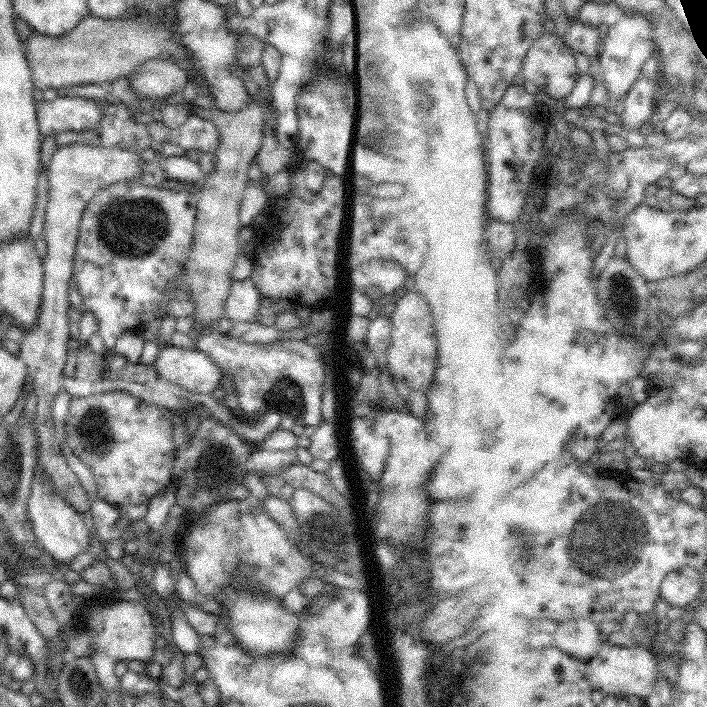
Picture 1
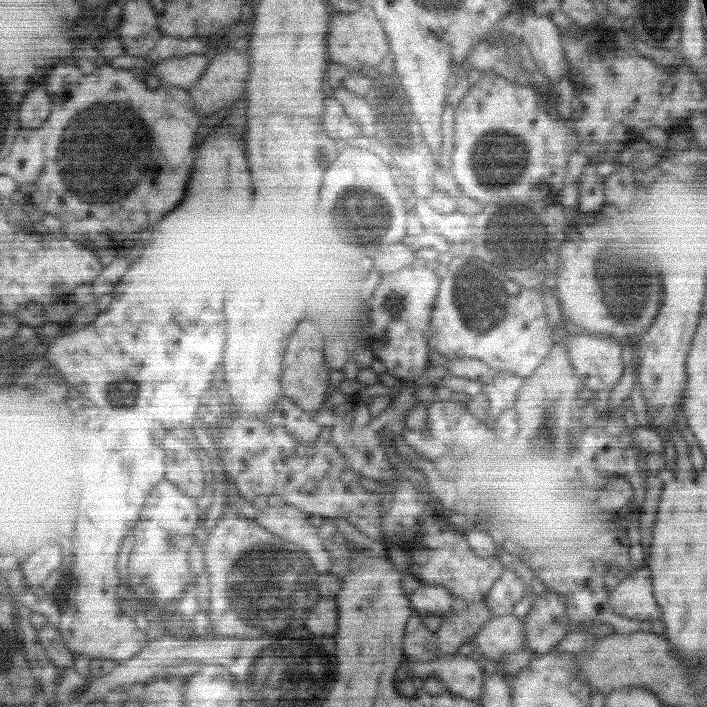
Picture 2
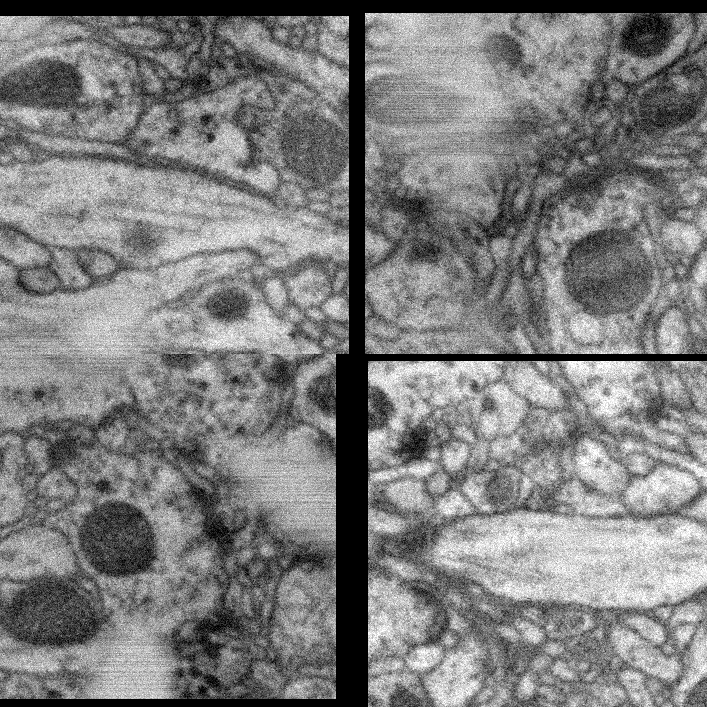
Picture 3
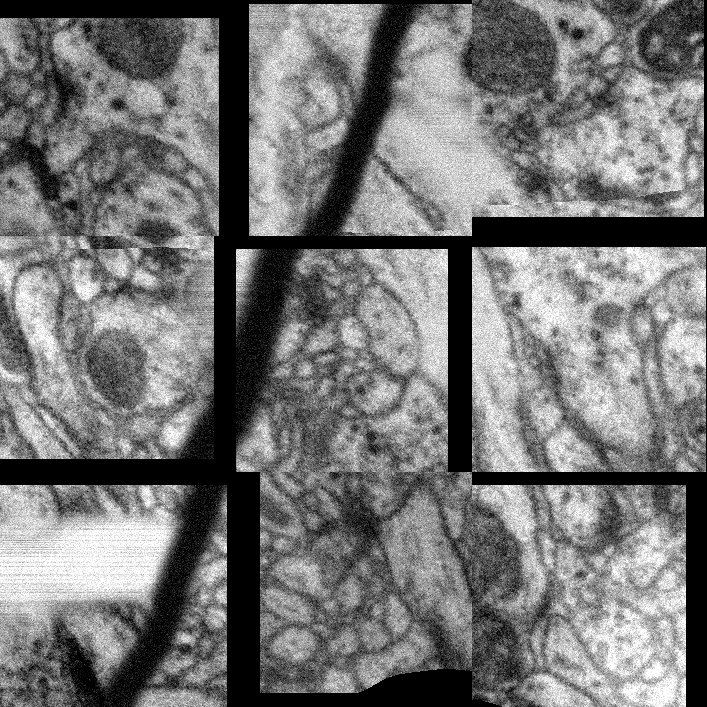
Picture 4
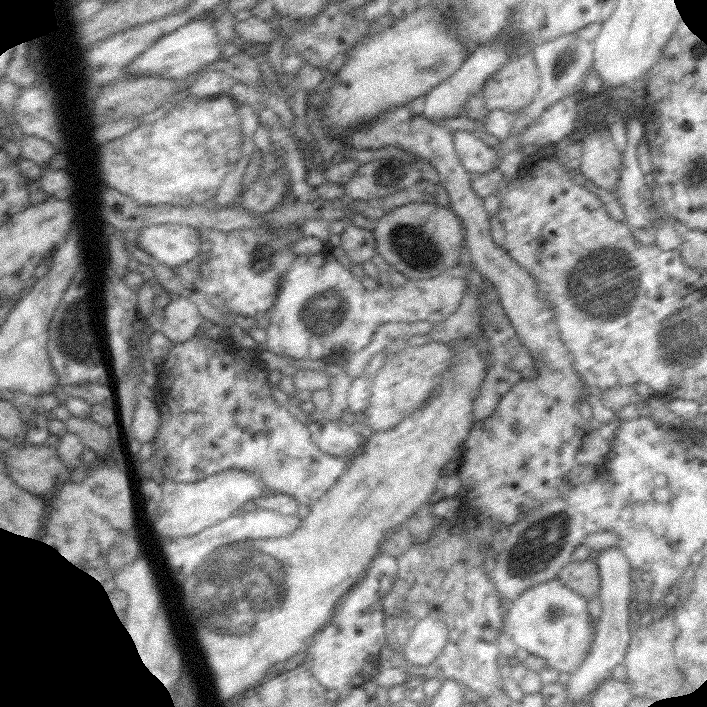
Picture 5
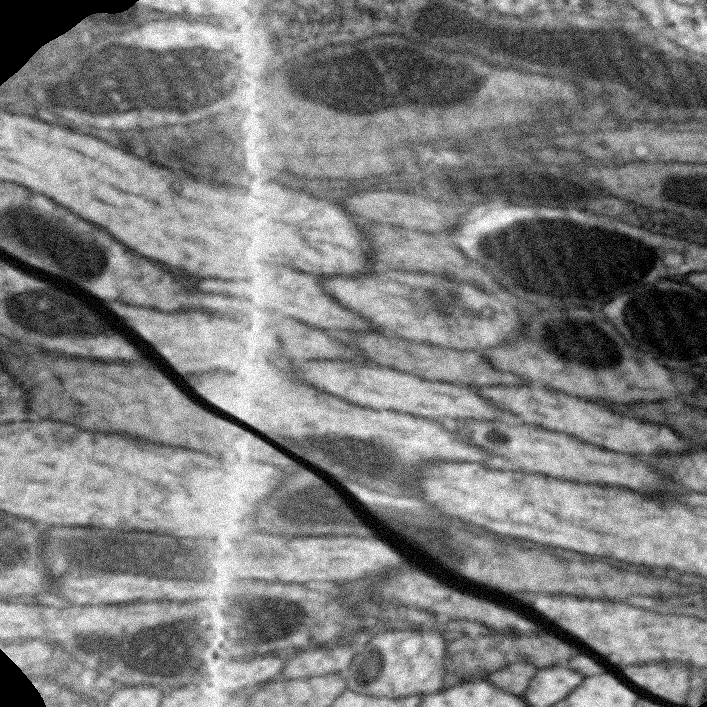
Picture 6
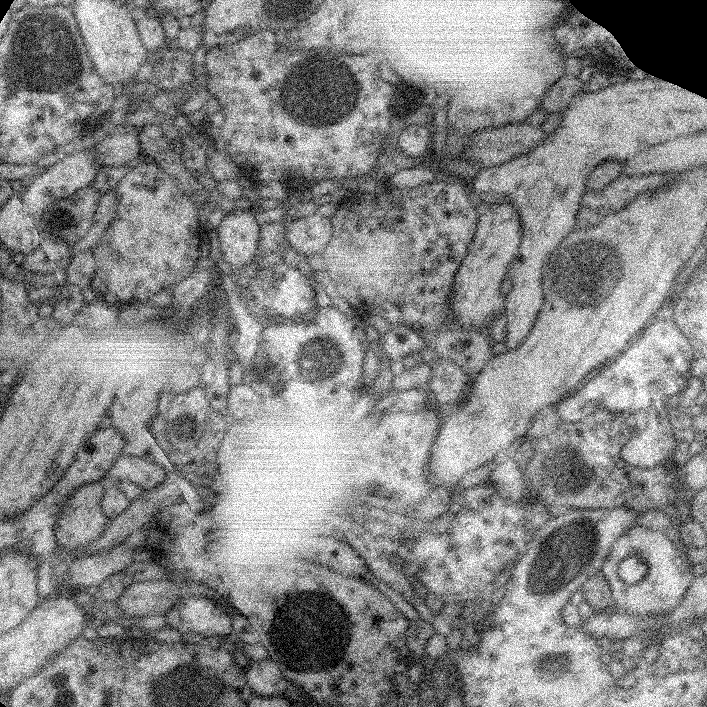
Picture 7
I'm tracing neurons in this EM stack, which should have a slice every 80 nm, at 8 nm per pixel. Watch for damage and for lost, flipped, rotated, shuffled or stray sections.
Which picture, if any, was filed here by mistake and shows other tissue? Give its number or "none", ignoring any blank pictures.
6

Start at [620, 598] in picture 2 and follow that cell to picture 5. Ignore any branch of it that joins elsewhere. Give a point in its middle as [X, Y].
[0, 418]

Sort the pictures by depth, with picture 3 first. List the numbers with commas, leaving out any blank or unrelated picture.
3, 7, 5, 1, 4, 2

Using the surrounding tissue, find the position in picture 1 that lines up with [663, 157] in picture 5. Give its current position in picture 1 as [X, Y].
[486, 660]

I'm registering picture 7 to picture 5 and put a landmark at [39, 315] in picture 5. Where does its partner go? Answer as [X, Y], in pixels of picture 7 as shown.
[305, 43]

